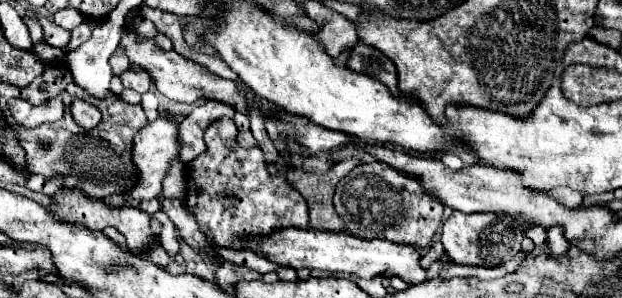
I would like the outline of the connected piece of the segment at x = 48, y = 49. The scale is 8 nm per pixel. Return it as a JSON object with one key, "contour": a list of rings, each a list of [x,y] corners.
{"contour":[[[38,43],[32,46],[32,49],[38,54],[38,56],[46,61],[62,60],[66,56],[66,53],[58,48],[52,47],[46,43]]]}

